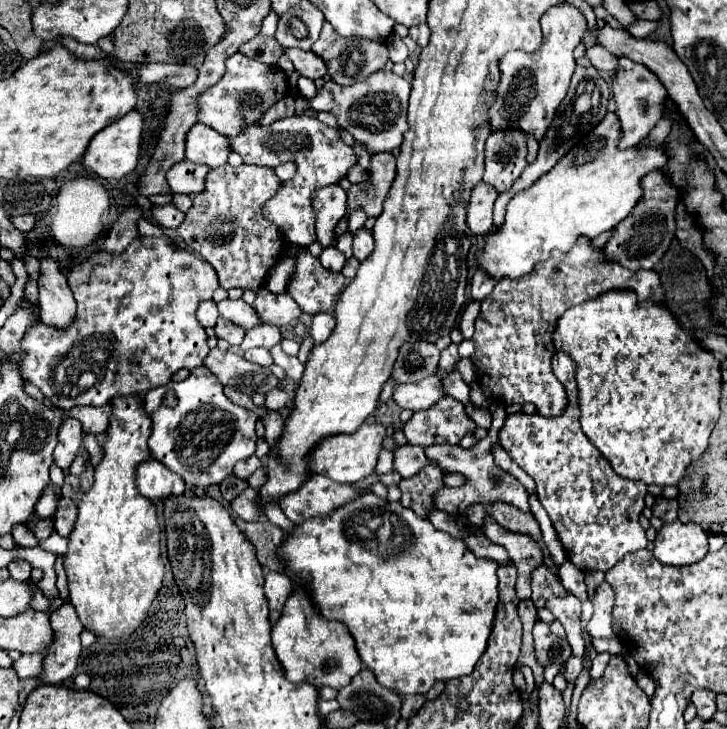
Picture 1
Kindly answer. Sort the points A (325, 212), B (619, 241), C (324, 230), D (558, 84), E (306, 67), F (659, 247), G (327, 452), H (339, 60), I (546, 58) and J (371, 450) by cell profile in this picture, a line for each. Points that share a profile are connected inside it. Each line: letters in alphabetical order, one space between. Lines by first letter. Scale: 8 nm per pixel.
A C
B F
D I
E
G J
H

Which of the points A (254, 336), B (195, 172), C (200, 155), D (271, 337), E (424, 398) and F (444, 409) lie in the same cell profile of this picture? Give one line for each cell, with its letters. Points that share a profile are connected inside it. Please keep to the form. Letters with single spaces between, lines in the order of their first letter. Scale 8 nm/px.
A D
B
C
E
F

